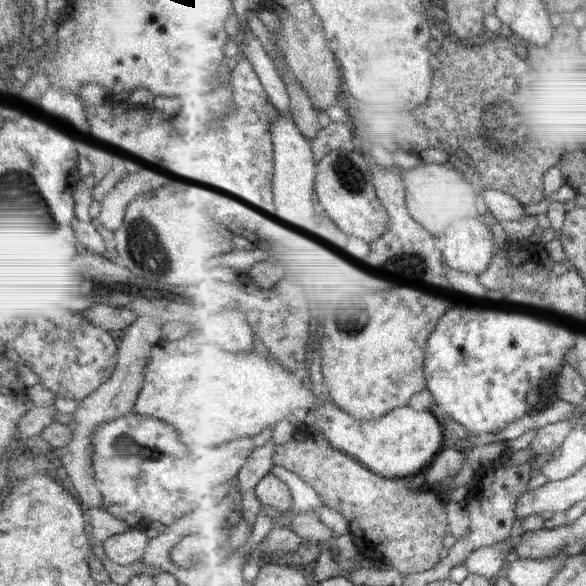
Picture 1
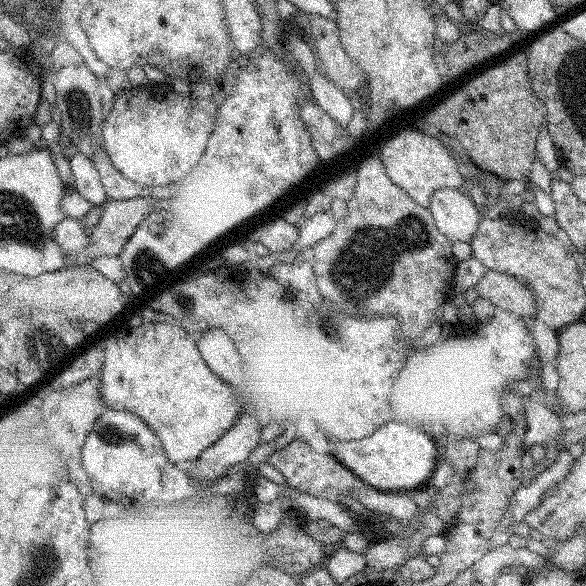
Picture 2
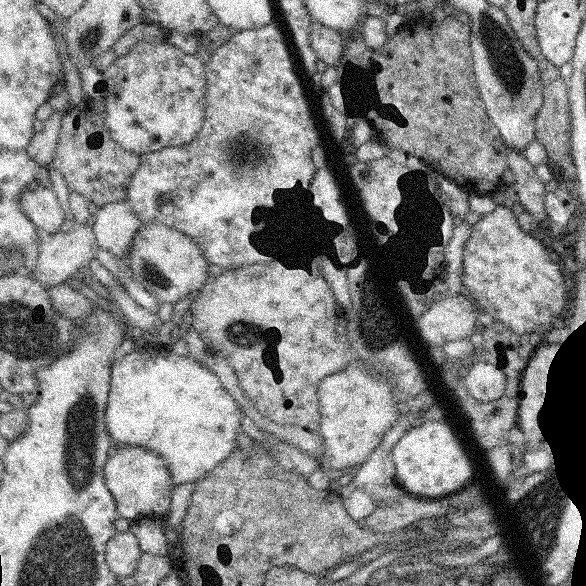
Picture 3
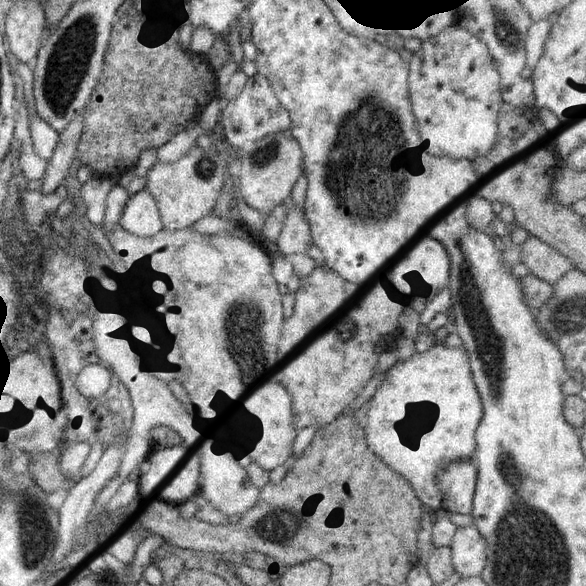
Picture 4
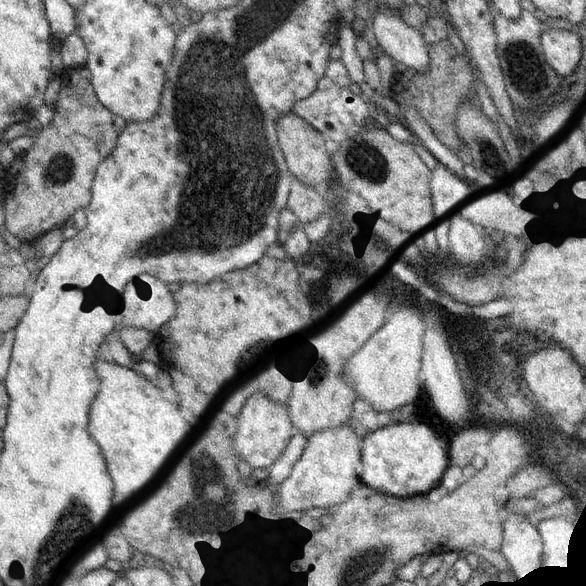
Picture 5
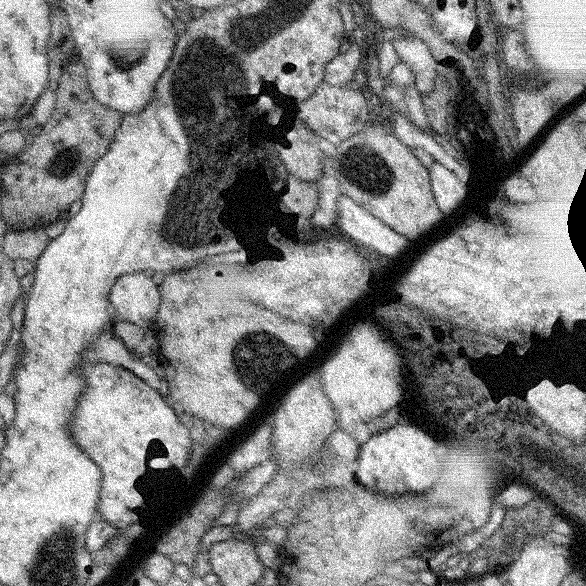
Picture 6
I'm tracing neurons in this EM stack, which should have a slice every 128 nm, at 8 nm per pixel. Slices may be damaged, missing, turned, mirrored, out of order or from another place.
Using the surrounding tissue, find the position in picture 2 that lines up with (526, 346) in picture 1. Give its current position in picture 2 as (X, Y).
(510, 367)

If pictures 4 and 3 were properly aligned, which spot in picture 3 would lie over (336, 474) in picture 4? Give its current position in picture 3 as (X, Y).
(256, 479)

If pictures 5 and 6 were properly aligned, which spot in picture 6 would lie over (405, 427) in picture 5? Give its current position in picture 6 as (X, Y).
(404, 427)

